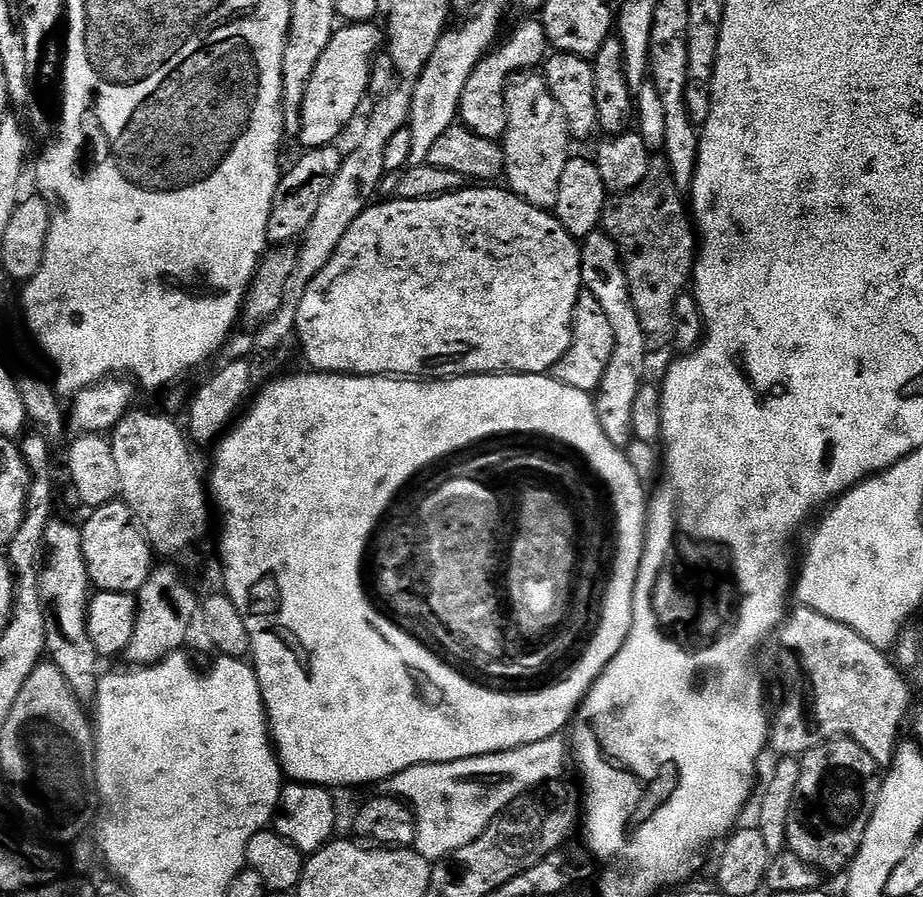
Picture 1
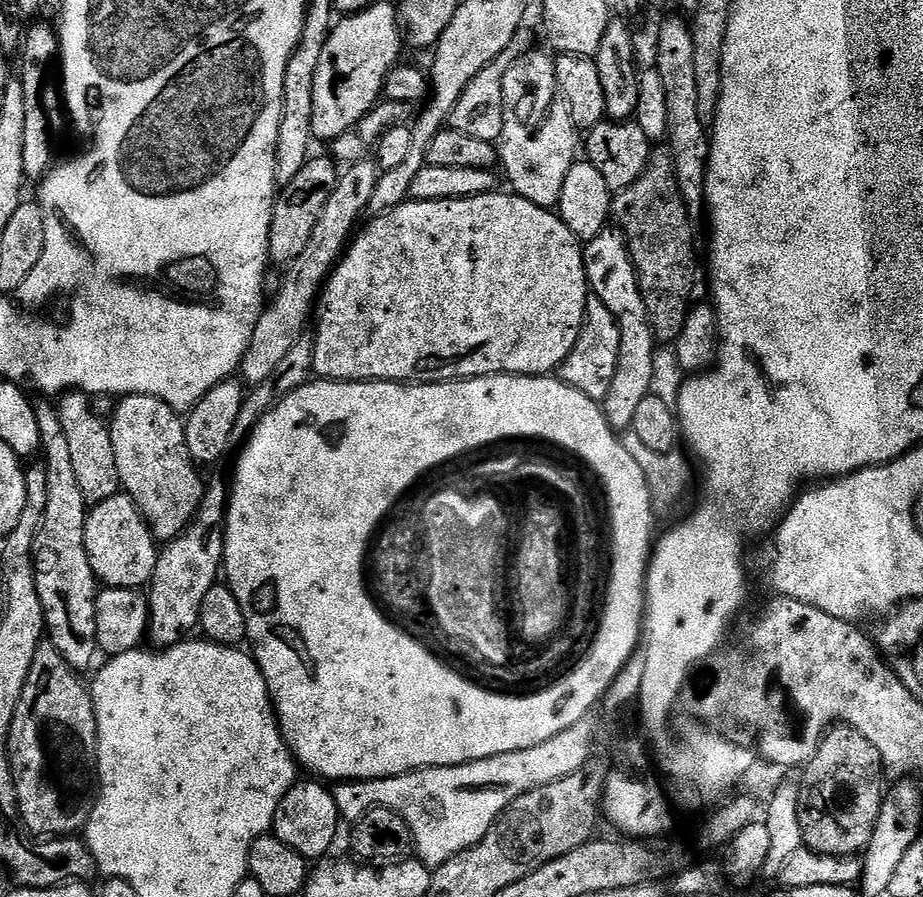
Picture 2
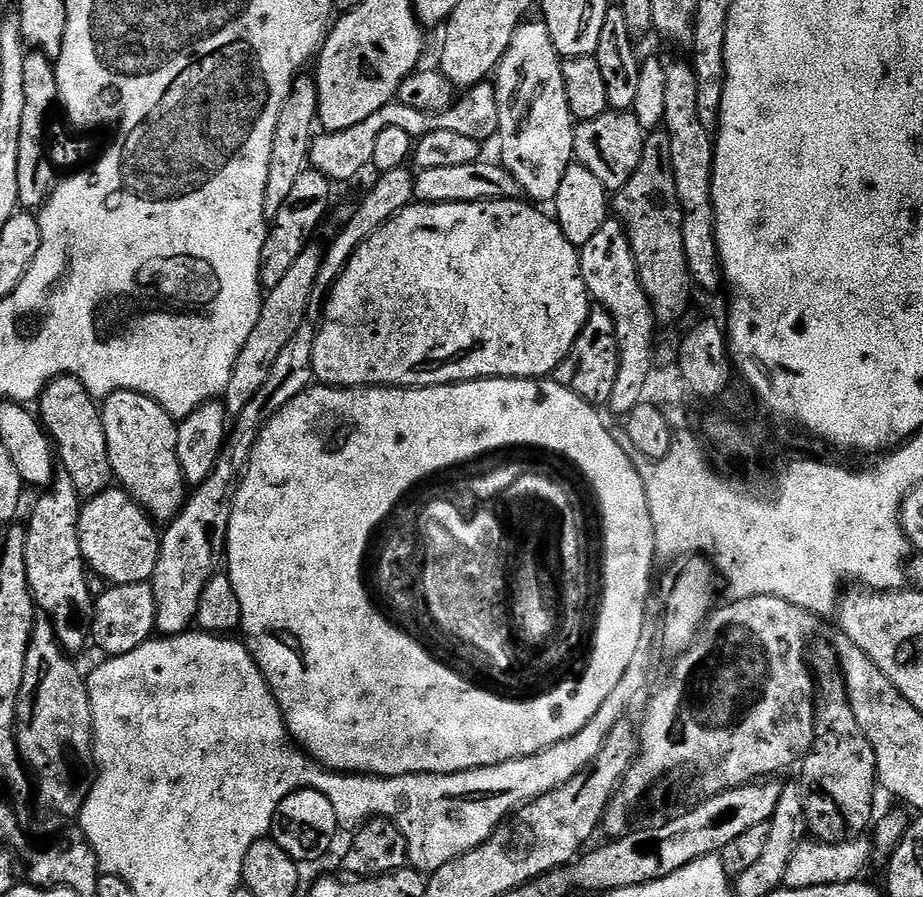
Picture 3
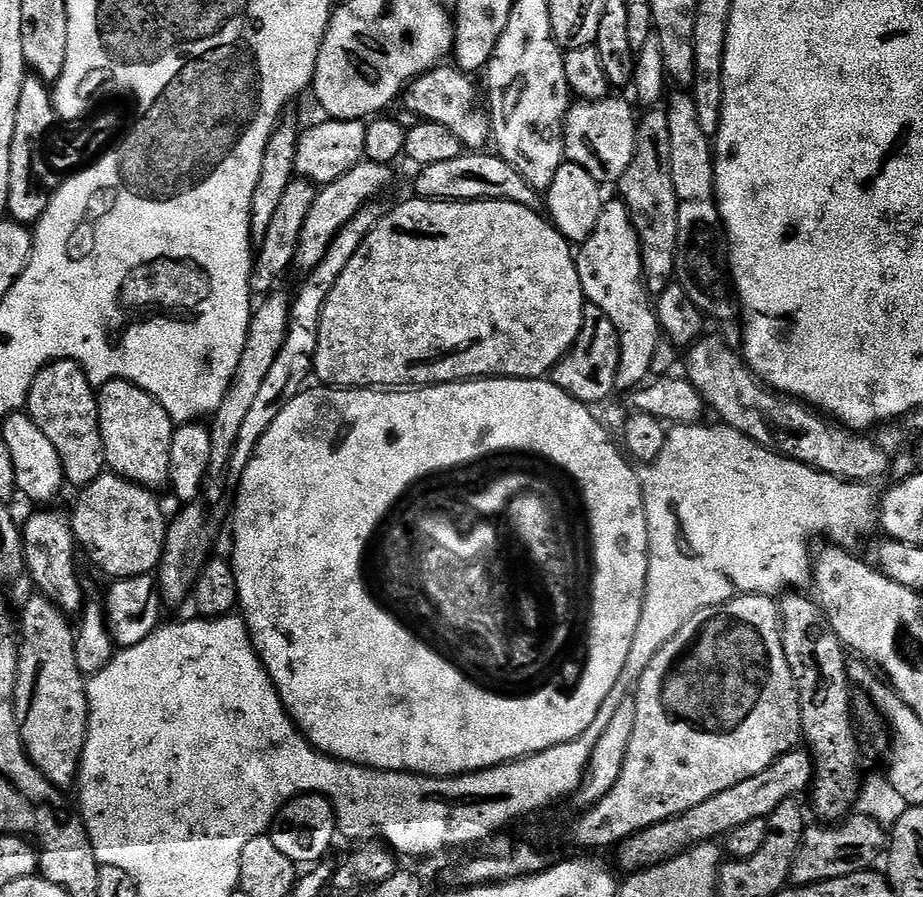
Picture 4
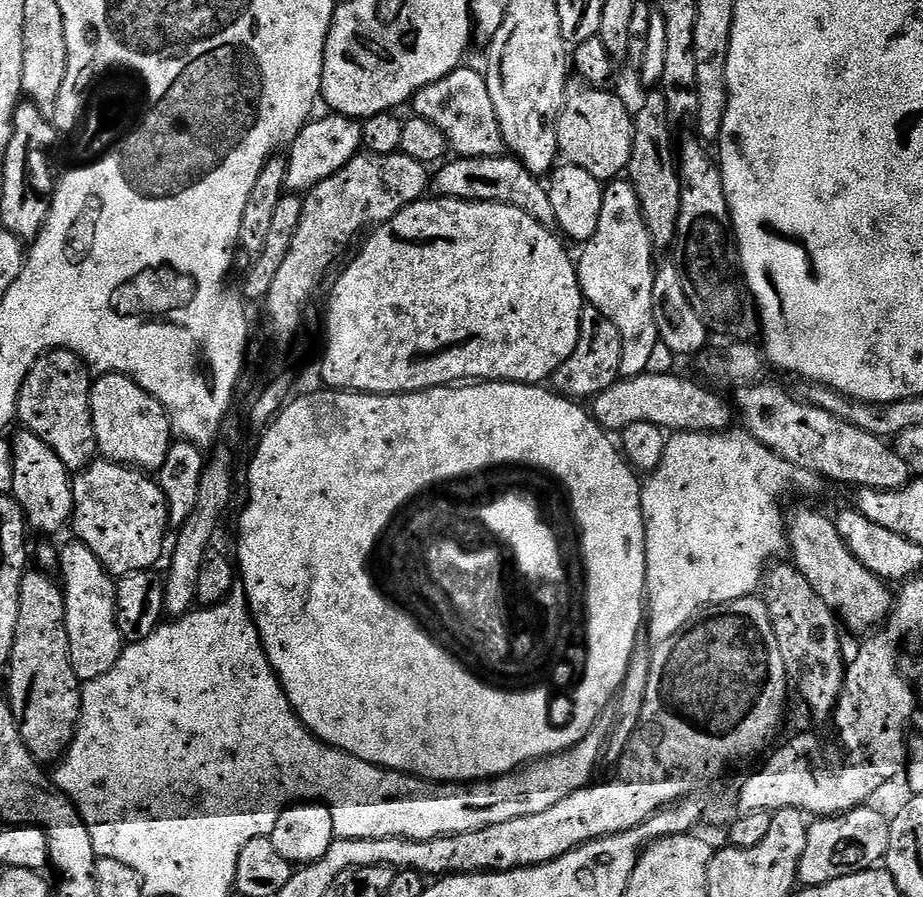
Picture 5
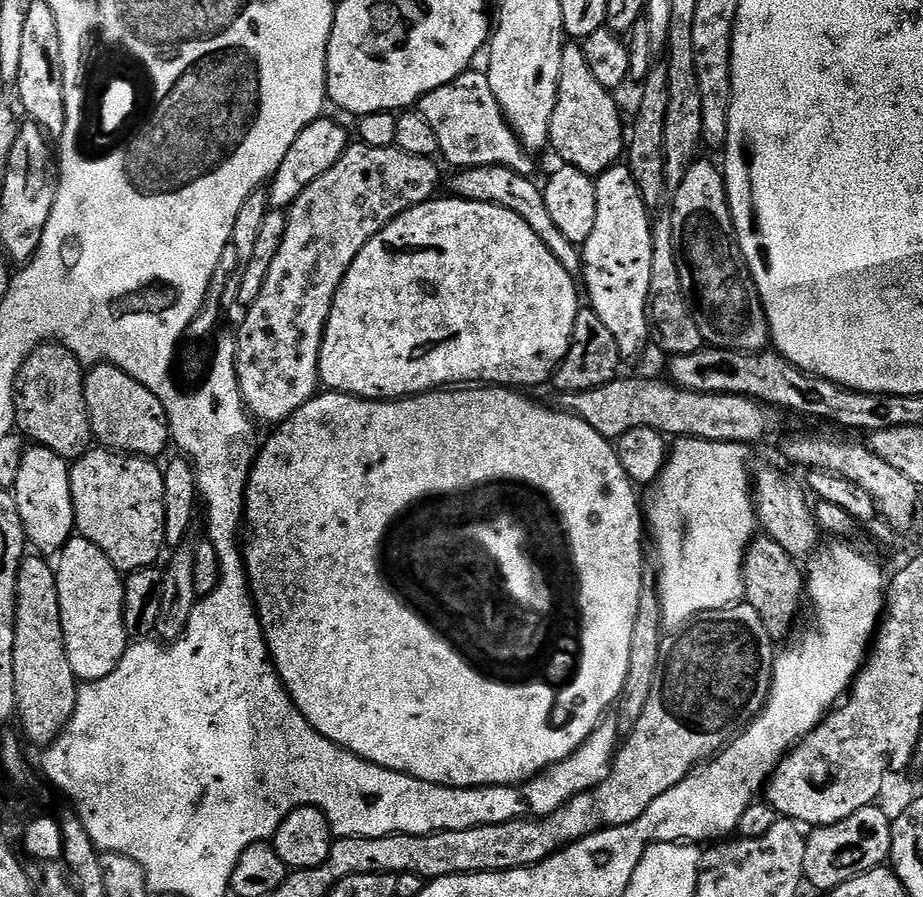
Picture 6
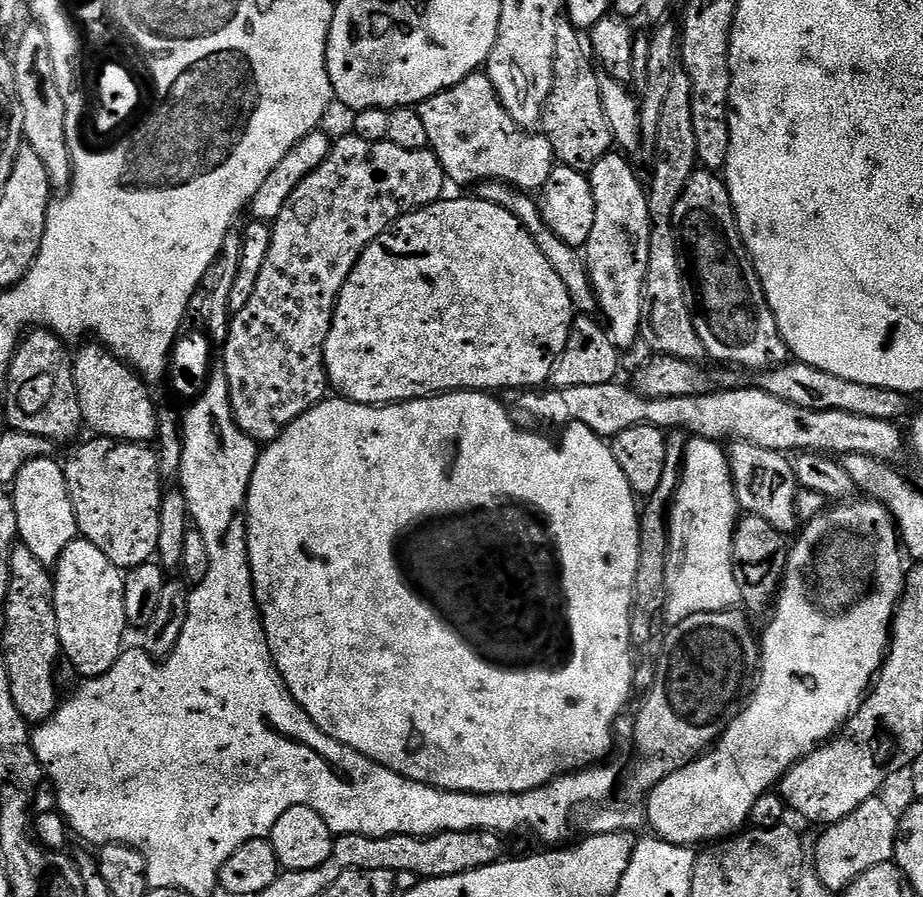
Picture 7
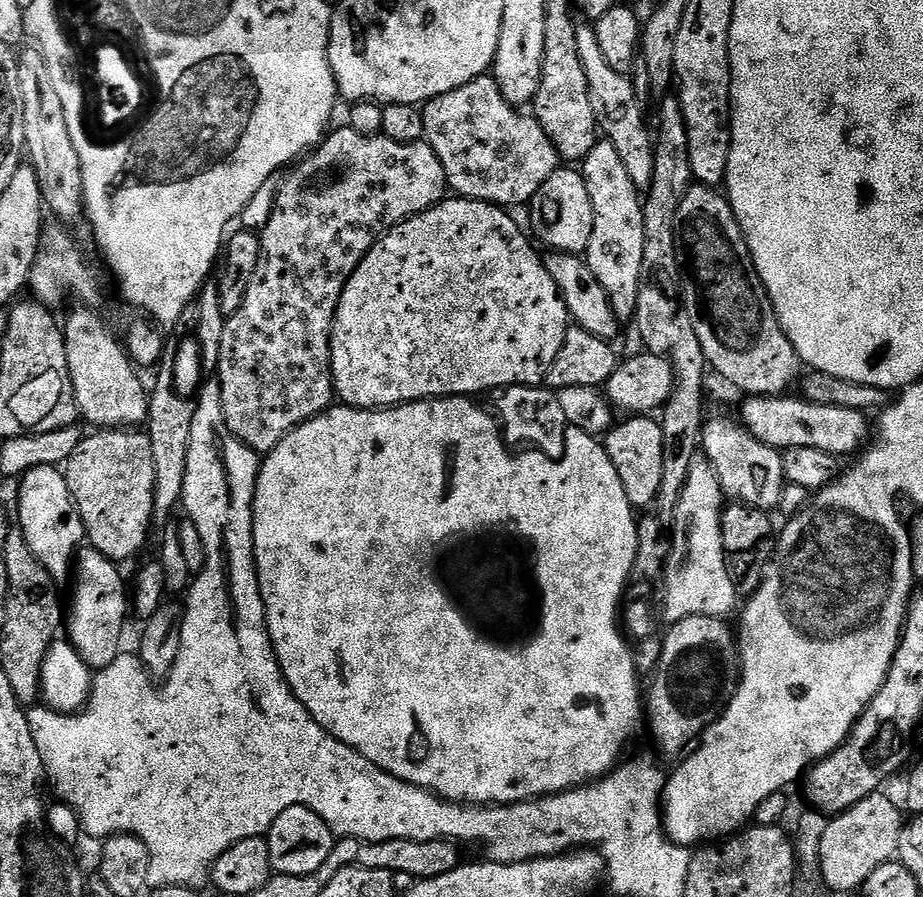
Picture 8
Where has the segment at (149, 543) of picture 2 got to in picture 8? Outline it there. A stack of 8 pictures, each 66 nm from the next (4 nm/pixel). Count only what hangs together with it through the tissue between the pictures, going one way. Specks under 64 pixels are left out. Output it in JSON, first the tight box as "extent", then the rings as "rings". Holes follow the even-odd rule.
{"extent":[63,428,154,562],"rings":[[[127,428],[96,430],[93,436],[85,435],[78,450],[70,454],[63,469],[66,486],[84,523],[84,535],[91,547],[115,562],[132,560],[148,544],[148,535],[154,525],[154,446],[150,446],[147,431]]]}

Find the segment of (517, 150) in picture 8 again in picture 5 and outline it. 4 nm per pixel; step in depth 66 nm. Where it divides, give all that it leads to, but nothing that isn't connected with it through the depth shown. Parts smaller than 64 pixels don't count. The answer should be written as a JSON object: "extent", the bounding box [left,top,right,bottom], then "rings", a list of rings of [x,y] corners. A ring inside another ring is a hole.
{"extent":[410,66,505,158],"rings":[[[469,66],[455,68],[446,78],[430,82],[418,90],[410,101],[411,111],[417,116],[434,122],[444,132],[448,147],[460,158],[490,158],[505,151],[502,130],[498,126],[498,114],[494,114],[494,102],[490,102],[488,78],[483,71],[475,72]]]}

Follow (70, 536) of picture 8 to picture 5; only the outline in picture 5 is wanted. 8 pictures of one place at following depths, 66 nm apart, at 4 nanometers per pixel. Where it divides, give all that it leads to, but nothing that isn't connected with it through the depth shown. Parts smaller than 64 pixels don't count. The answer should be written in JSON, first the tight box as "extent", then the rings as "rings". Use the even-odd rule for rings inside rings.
{"extent":[11,430,72,532],"rings":[[[20,430],[16,437],[11,437],[12,457],[14,458],[14,486],[11,495],[24,512],[24,519],[29,529],[37,528],[40,532],[56,532],[67,525],[72,518],[72,482],[68,467],[38,438],[33,432]]]}

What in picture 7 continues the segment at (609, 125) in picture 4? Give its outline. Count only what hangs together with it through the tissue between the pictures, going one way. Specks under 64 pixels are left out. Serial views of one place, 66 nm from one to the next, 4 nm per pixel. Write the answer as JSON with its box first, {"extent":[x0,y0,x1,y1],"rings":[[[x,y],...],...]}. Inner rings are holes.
{"extent":[540,7,612,173],"rings":[[[557,7],[554,18],[554,70],[548,83],[540,126],[554,147],[557,161],[569,171],[585,173],[603,154],[611,151],[612,142],[592,85],[593,53],[588,52],[584,45],[583,34],[581,25],[569,14],[567,7]]]}

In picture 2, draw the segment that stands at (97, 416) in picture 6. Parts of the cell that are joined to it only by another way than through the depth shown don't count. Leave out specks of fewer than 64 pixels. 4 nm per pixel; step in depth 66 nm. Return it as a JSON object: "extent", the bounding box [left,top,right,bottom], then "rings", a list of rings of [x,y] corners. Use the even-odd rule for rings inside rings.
{"extent":[107,394,206,541],"rings":[[[146,394],[121,396],[115,404],[116,409],[112,412],[112,420],[107,421],[107,426],[110,442],[114,442],[114,463],[118,465],[121,489],[144,515],[144,521],[157,541],[170,541],[192,521],[192,515],[196,513],[206,487],[205,481],[200,481],[200,476],[196,473],[199,472],[197,465],[192,463],[186,450],[184,421],[166,402],[150,398]]]}

